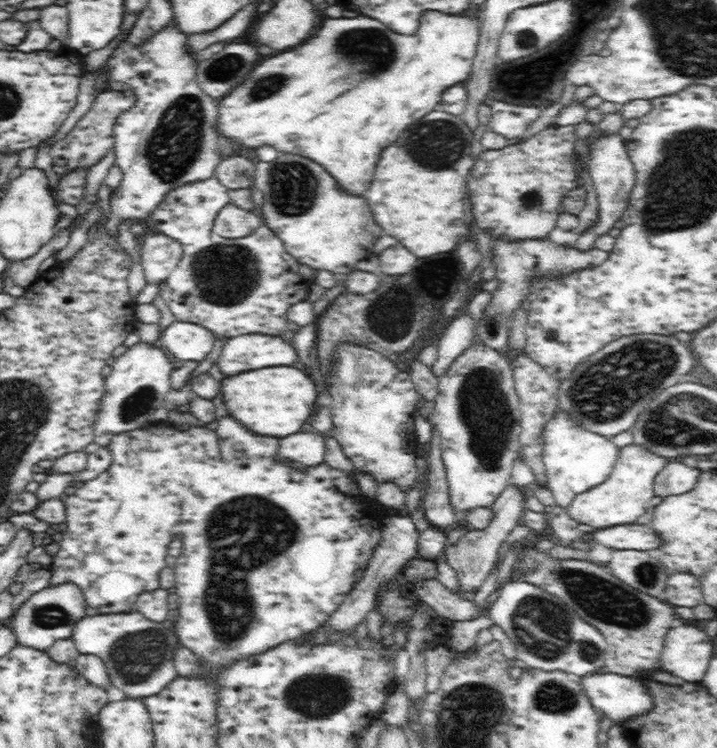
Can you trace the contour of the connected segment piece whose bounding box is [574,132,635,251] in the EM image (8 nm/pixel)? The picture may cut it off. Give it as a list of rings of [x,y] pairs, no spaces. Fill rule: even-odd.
[[[618,132],[608,135],[590,136],[588,140],[588,152],[590,159],[588,160],[587,174],[592,179],[594,188],[596,189],[599,202],[599,220],[594,230],[582,234],[576,238],[574,245],[578,250],[589,251],[595,247],[594,242],[599,237],[614,228],[614,222],[619,220],[625,212],[627,201],[632,192],[635,183],[635,169],[630,161],[625,139]]]

